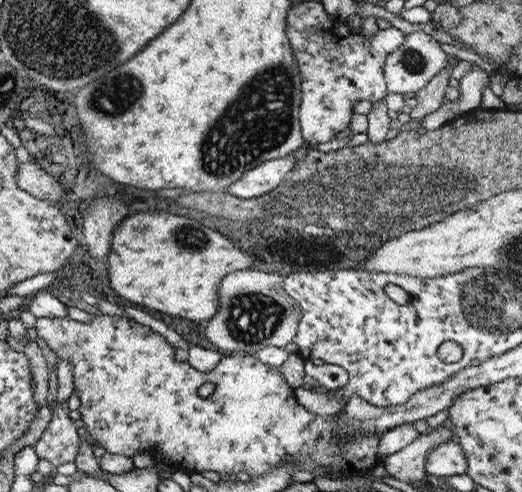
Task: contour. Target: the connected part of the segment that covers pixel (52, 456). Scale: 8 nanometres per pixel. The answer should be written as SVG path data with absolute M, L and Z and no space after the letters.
M67 401L58 403L52 409L52 418L43 431L40 439L33 443L39 459L49 461L55 469L66 463L72 463L76 459L80 447L80 439L77 433L78 426L69 416Z

